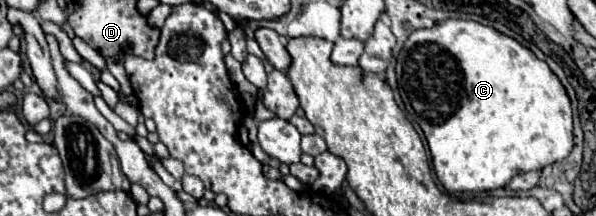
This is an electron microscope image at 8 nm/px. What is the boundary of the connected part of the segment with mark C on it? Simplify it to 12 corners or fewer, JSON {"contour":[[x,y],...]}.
{"contour":[[473,20],[411,32],[405,110],[447,192],[567,158],[571,100]]}

